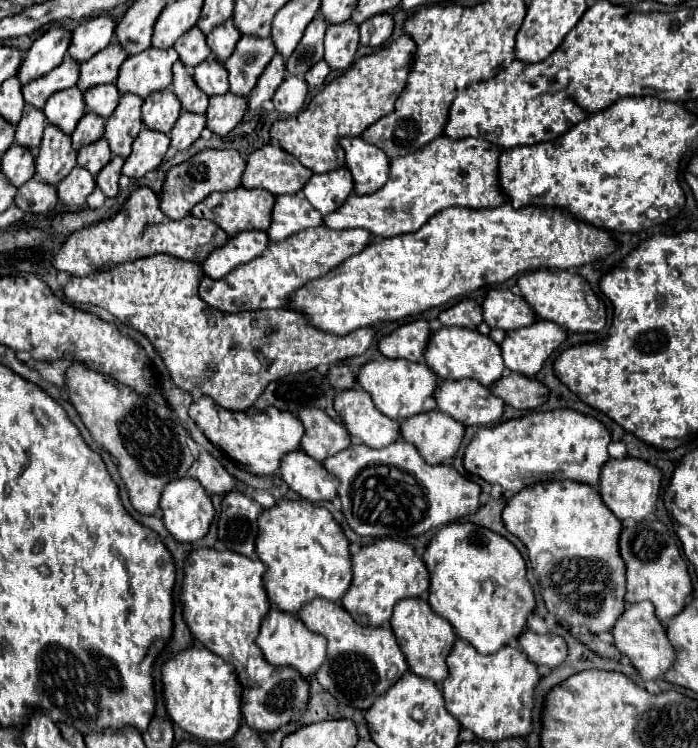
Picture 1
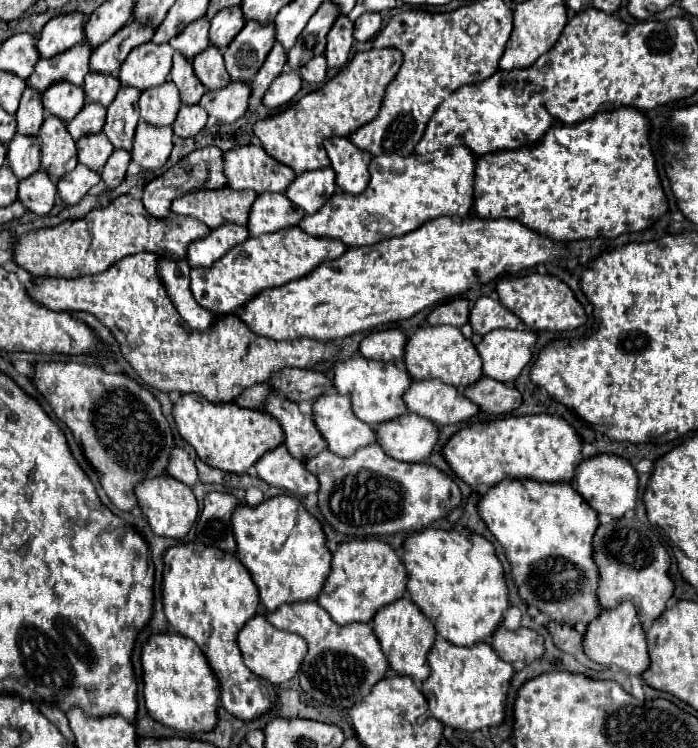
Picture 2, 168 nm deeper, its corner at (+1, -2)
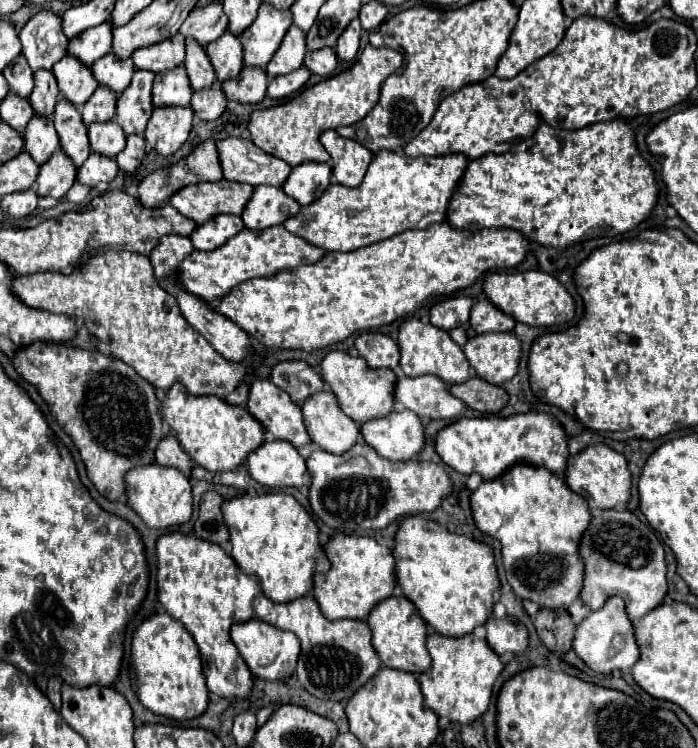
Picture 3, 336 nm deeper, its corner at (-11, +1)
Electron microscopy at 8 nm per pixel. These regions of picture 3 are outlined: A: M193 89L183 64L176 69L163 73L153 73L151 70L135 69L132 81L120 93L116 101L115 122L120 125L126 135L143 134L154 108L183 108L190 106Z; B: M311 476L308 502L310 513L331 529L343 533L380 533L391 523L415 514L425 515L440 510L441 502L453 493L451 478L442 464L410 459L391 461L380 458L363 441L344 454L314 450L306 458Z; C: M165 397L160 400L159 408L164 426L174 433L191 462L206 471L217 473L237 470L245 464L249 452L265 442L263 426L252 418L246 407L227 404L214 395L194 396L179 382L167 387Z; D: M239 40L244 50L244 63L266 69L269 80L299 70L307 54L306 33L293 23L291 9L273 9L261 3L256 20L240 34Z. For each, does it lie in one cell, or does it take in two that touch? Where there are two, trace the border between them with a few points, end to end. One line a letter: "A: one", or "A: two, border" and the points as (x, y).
A: two, border (155, 73), (151, 87), (151, 101), (154, 107)
B: one
C: one
D: two, border (293, 23), (287, 29), (270, 60), (265, 65), (266, 68)

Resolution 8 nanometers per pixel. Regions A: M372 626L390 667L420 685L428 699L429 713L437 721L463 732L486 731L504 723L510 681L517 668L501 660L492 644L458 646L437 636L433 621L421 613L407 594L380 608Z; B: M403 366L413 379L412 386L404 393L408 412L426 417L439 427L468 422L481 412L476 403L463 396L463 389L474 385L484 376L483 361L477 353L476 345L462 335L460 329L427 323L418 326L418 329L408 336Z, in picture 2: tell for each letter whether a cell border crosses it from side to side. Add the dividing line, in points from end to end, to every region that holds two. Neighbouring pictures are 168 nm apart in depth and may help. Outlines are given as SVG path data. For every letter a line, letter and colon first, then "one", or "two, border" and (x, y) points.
A: two, border (437, 636), (427, 654), (427, 663), (430, 671), (428, 676), (419, 684)
B: two, border (413, 380), (439, 378), (443, 382), (462, 390)

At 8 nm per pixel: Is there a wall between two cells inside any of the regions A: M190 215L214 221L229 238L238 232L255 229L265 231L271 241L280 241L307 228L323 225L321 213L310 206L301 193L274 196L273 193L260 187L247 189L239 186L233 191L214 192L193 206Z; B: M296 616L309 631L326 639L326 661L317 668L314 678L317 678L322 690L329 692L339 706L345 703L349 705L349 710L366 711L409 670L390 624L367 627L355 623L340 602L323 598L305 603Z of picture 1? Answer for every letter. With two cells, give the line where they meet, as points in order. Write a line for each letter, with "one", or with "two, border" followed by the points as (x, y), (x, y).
A: two, border (274, 196), (272, 206), (269, 209), (269, 223), (265, 230)
B: one

